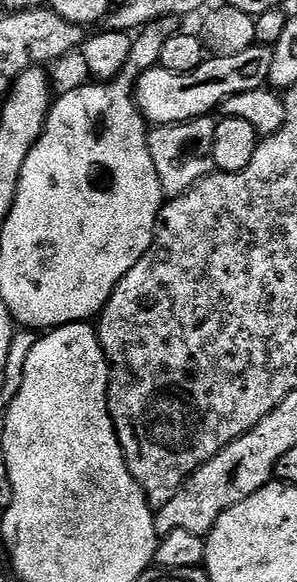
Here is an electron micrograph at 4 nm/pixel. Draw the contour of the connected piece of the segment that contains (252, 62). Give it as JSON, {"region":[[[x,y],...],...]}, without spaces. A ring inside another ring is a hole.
{"region":[[[255,44],[235,53],[219,58],[205,57],[203,62],[190,72],[175,74],[169,70],[153,68],[145,73],[139,87],[140,101],[149,119],[160,124],[185,122],[191,118],[207,118],[215,115],[225,102],[263,91],[264,78],[272,66],[272,46]]]}

